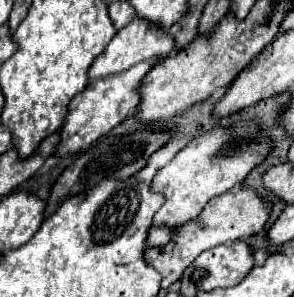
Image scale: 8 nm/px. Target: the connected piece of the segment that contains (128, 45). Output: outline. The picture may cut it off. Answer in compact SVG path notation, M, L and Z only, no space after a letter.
M134 18L128 26L124 26L120 32L116 32L116 36L110 40L110 44L106 46L106 50L94 60L92 68L88 70L88 84L112 76L112 74L122 74L126 72L130 66L136 66L138 62L148 62L148 60L164 60L174 52L174 40L170 38L168 32L158 32L154 28L150 28L144 20Z

